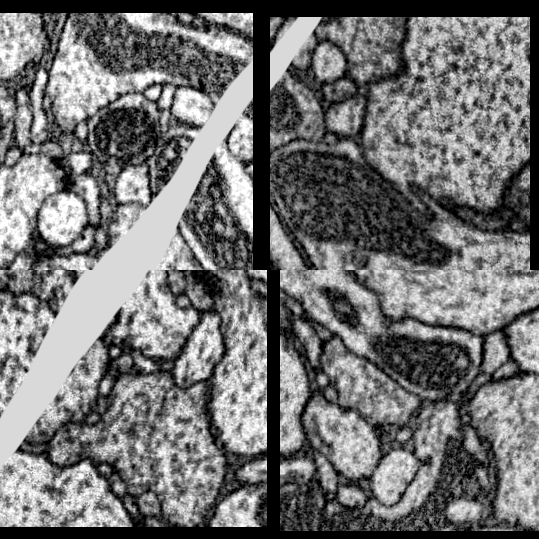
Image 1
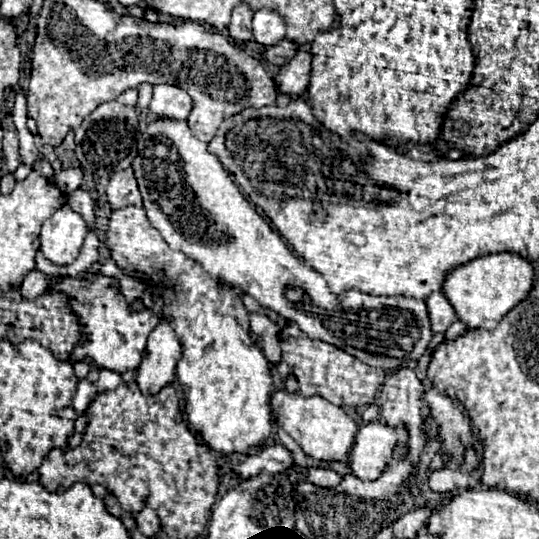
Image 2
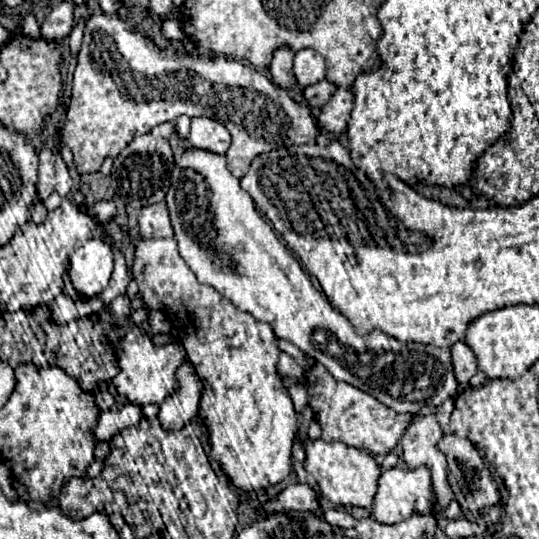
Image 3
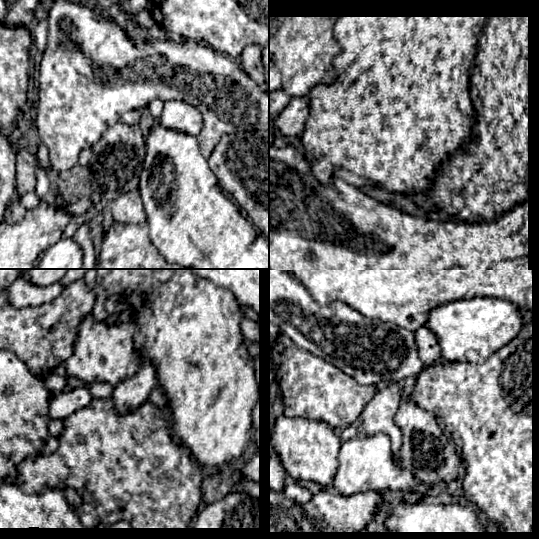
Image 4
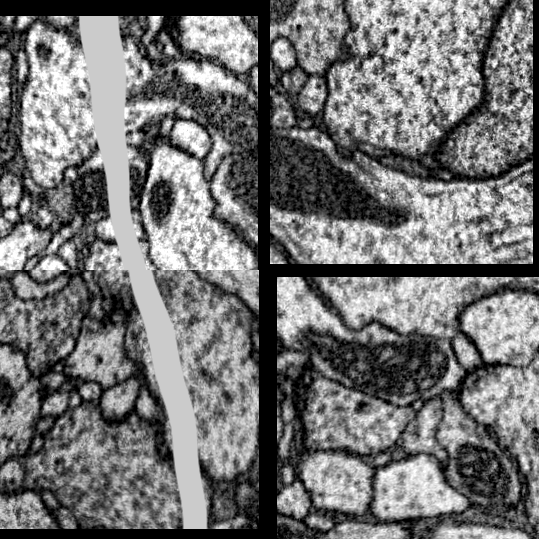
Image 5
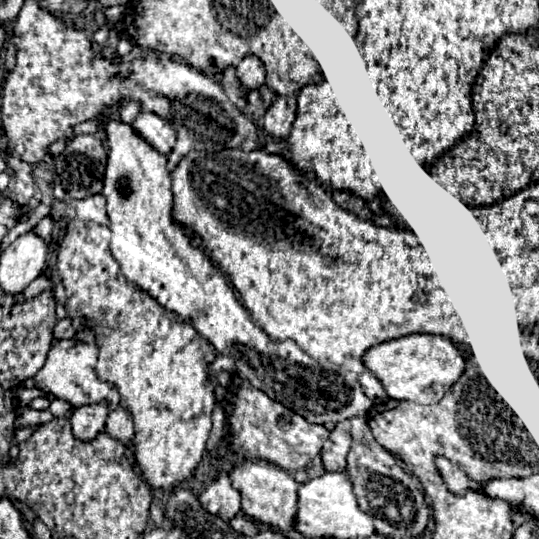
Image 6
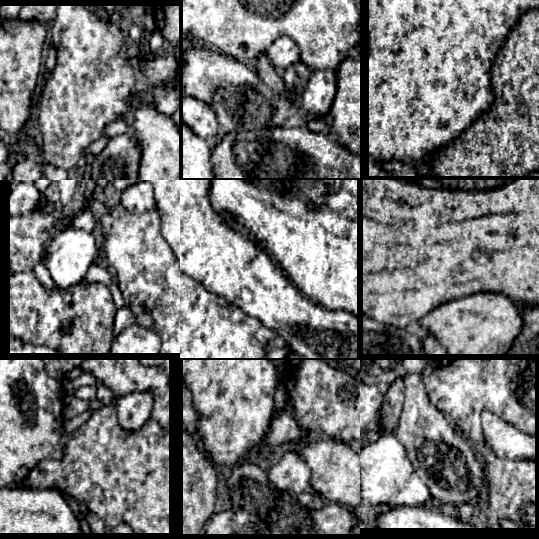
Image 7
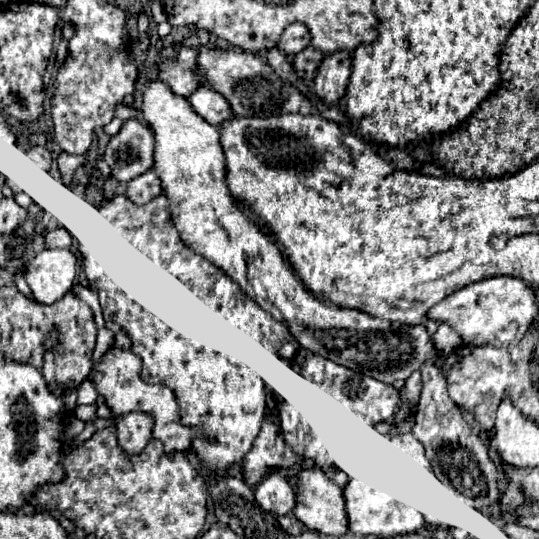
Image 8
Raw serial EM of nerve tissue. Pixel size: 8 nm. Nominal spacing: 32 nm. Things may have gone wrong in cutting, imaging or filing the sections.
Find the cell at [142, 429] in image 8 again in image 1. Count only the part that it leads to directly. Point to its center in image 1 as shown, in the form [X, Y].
[205, 350]

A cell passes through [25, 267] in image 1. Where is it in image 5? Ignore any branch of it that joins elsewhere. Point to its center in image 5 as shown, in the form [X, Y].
[25, 289]

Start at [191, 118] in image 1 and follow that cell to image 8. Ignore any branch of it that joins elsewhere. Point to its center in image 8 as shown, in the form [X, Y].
[214, 107]

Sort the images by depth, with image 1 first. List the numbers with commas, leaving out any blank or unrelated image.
1, 2, 3, 4, 5, 6, 7, 8

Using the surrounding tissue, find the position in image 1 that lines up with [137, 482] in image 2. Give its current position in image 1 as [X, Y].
[145, 467]

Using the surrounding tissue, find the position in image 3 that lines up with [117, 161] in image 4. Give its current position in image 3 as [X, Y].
[143, 172]

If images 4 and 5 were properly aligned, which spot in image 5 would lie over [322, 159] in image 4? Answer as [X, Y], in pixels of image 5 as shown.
[344, 135]

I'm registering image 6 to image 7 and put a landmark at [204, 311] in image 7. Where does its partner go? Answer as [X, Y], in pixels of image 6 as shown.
[156, 326]

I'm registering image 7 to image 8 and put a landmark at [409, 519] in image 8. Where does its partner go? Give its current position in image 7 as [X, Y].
[418, 493]

